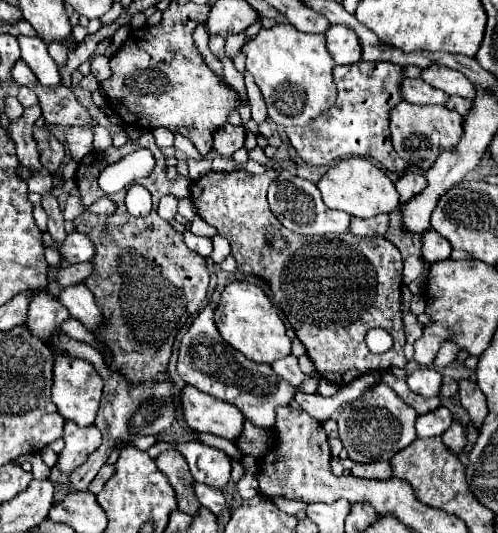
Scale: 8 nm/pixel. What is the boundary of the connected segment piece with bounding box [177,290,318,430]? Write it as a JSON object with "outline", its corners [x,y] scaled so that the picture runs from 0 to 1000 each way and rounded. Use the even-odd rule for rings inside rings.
{"outline":[[[432,544],[420,557],[424,567],[400,585],[400,593],[388,600],[388,608],[380,612],[380,619],[363,634],[355,694],[376,720],[400,728],[412,739],[424,739],[424,743],[448,750],[448,754],[472,758],[504,795],[532,803],[532,807],[544,807],[552,795],[552,780],[556,780],[552,769],[560,762],[580,758],[600,734],[633,739],[639,715],[614,709],[604,724],[584,724],[564,705],[556,705],[540,683],[516,683],[516,679],[492,672],[468,649],[460,649],[444,634],[444,627],[428,604],[430,576],[436,576],[440,563],[442,548]]]}

